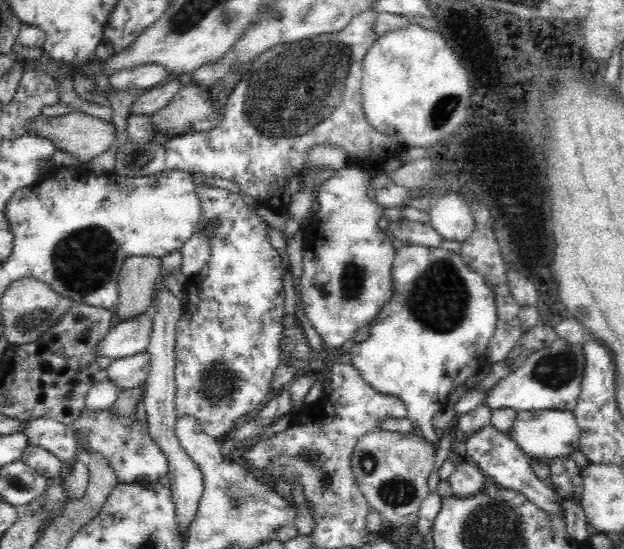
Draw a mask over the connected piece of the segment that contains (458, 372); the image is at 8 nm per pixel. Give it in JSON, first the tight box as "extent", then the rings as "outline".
{"extent":[351,245,498,445],"outline":[[[403,245],[392,264],[392,297],[371,323],[369,339],[352,347],[351,364],[374,391],[397,396],[408,411],[406,419],[437,445],[434,415],[448,406],[452,389],[488,365],[486,352],[498,320],[495,298],[488,279],[471,270],[458,252]]]}

